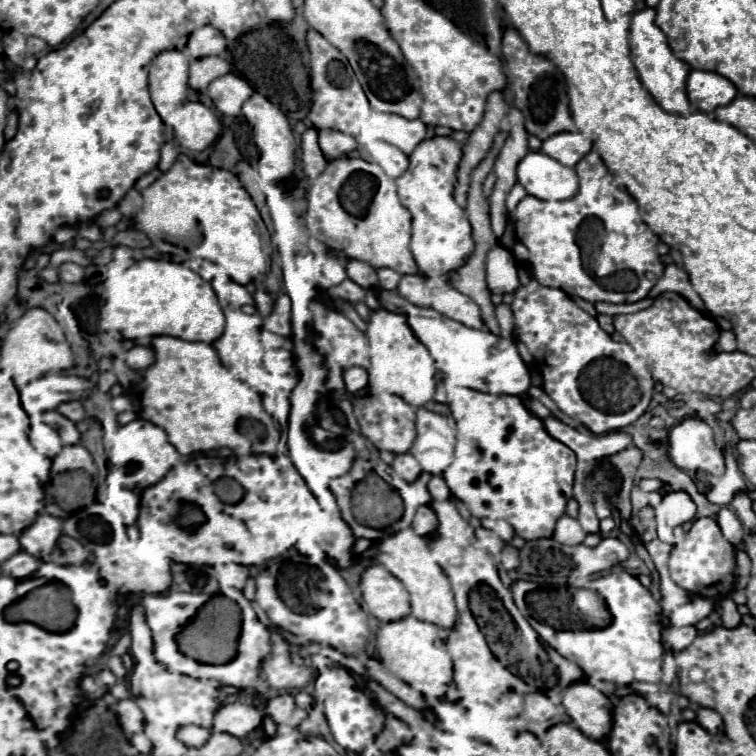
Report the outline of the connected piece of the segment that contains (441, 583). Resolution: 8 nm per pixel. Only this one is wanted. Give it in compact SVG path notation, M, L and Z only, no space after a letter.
M412 528L400 530L394 536L386 536L376 544L374 558L382 568L386 568L392 576L396 576L402 582L402 586L406 588L406 592L410 596L410 606L412 606L414 618L442 626L442 628L454 626L458 612L454 606L450 580L440 570L440 566L430 558L430 548L424 538L416 536Z

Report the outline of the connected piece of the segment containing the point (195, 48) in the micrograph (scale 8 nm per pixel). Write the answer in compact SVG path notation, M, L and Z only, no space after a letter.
M202 26L188 38L188 52L190 58L206 58L206 56L220 56L226 48L226 38L214 26Z

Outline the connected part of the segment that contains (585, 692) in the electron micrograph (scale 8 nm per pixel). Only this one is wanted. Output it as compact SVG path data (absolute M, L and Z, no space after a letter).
M574 682L562 690L562 706L570 722L574 722L588 738L600 740L612 724L612 704L588 682Z

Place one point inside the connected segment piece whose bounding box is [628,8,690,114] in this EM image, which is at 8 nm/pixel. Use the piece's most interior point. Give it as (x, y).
(664, 76)

